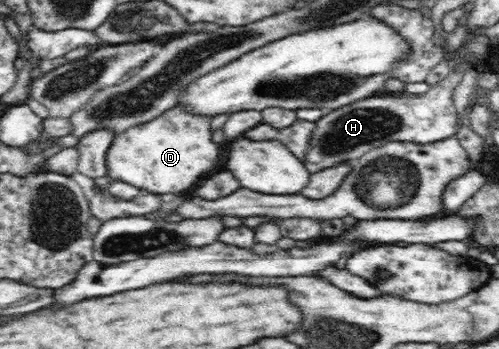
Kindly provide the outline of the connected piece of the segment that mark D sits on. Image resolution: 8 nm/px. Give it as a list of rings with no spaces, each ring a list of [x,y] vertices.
[[[179,103],[152,121],[131,127],[128,133],[114,137],[108,148],[105,164],[110,177],[150,193],[182,193],[190,189],[226,159],[222,145],[214,143],[214,116],[190,112]]]

